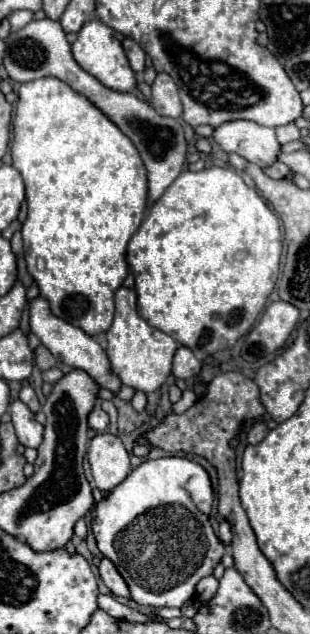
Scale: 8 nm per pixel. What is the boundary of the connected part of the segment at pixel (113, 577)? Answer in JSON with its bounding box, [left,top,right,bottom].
[100,559,130,599]

